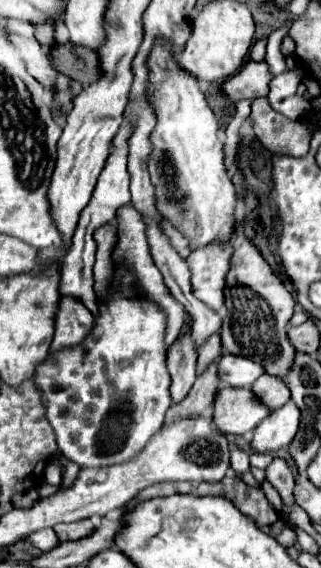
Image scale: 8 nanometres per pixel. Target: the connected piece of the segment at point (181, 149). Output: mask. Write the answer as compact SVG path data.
M158 42L148 56L148 68L152 74L152 102L156 102L156 116L158 124L152 132L152 158L148 160L148 170L152 184L156 186L156 198L160 198L160 210L168 214L168 220L190 240L192 250L204 246L212 240L224 240L232 234L232 226L236 222L236 190L232 180L224 170L224 154L222 154L222 140L218 138L218 120L210 110L204 94L200 92L200 82L190 74L184 74L174 64L168 64L170 58L170 44Z

